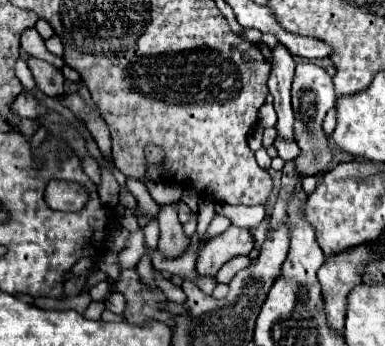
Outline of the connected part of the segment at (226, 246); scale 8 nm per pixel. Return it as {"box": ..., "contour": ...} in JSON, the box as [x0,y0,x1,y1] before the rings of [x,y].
{"box":[197,227,255,277],"contour":[[[229,227],[223,235],[217,235],[209,243],[205,243],[197,257],[197,273],[201,277],[215,275],[223,263],[233,259],[235,255],[249,255],[255,247],[253,233],[249,227]]]}

